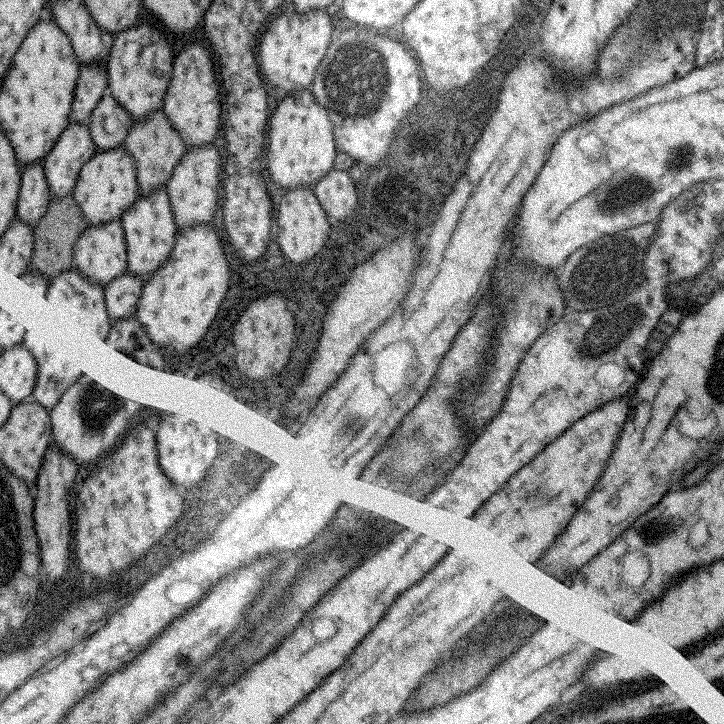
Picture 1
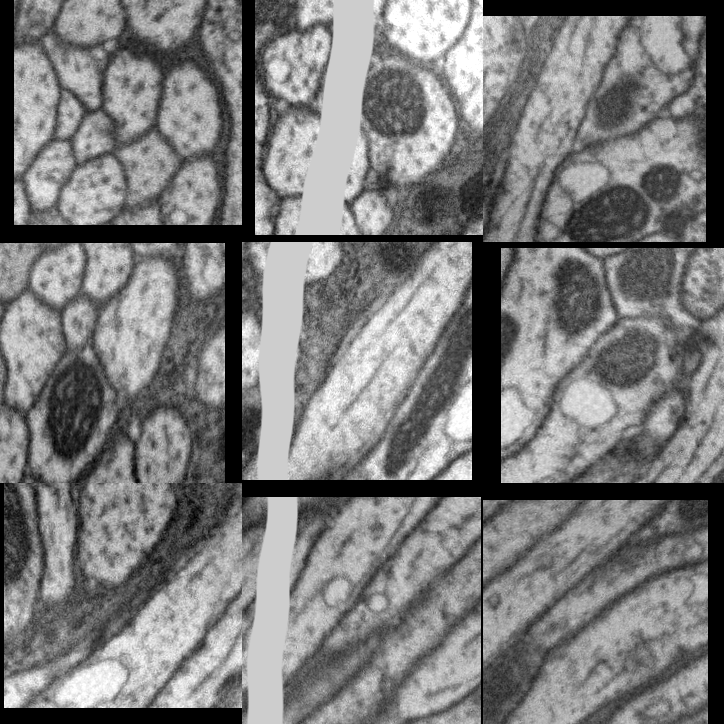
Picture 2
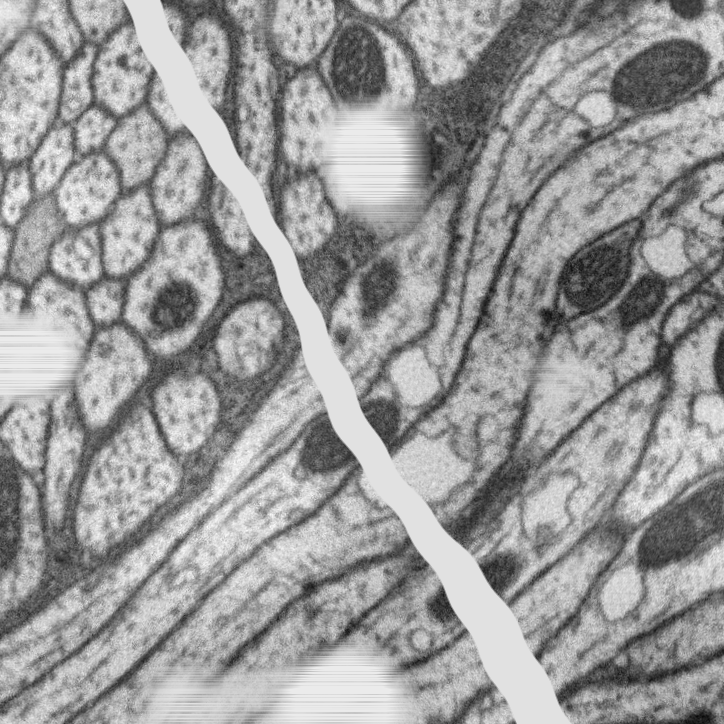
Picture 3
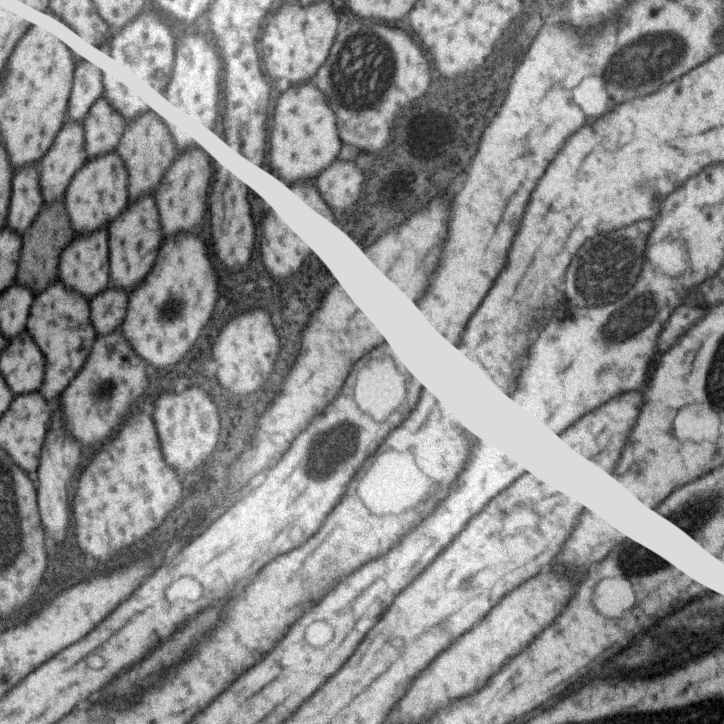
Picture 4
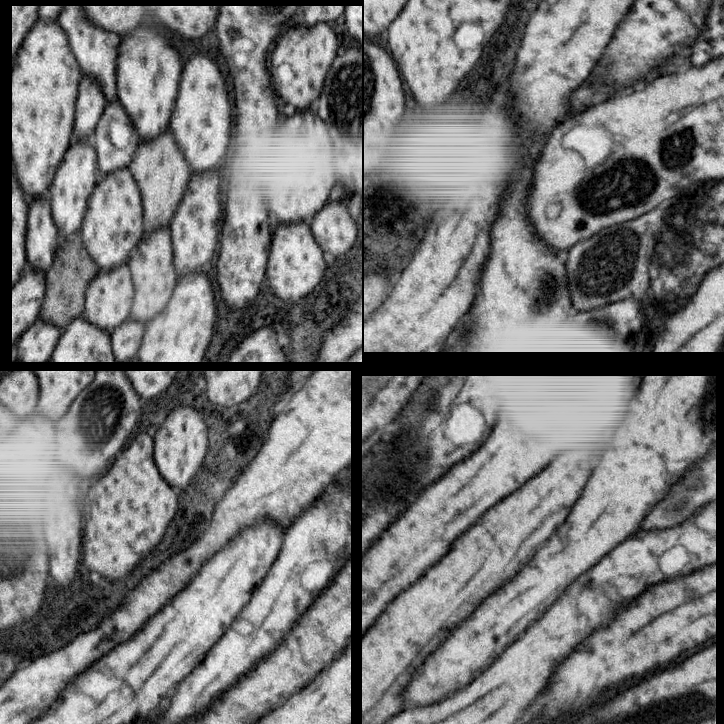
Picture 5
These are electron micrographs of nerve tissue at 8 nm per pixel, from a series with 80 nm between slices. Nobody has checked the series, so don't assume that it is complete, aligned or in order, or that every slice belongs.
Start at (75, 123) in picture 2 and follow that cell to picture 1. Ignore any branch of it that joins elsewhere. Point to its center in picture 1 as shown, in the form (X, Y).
(91, 85)

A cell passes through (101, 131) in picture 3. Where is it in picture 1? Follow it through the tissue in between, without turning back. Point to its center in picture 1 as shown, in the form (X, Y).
(110, 122)

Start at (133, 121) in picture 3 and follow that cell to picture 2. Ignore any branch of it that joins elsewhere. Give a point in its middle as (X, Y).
(150, 162)

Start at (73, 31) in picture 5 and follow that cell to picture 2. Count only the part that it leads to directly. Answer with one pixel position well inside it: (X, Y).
(79, 69)

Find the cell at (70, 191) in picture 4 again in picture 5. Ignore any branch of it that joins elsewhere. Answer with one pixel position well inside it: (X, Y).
(113, 221)

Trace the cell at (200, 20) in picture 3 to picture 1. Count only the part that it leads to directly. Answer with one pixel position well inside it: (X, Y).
(191, 106)

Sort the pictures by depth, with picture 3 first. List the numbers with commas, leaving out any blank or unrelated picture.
3, 4, 1, 5, 2

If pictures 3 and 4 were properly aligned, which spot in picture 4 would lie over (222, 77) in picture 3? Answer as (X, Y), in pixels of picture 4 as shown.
(213, 86)

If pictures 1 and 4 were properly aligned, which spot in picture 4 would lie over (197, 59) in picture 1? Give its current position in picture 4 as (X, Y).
(197, 60)

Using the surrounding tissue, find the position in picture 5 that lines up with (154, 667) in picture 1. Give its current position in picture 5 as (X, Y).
(155, 653)

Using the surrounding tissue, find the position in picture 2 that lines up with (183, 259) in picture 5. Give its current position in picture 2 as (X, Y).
(180, 212)

